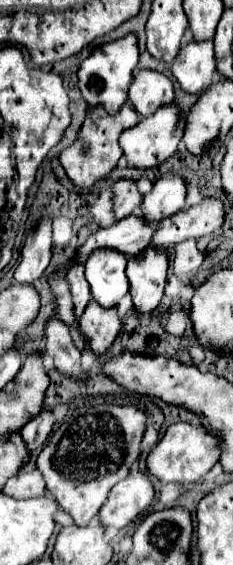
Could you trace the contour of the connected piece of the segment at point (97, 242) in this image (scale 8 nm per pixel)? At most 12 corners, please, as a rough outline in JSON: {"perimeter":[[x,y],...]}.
{"perimeter":[[126,216],[94,232],[78,248],[78,262],[90,252],[112,248],[136,256],[148,248],[158,224]]}

